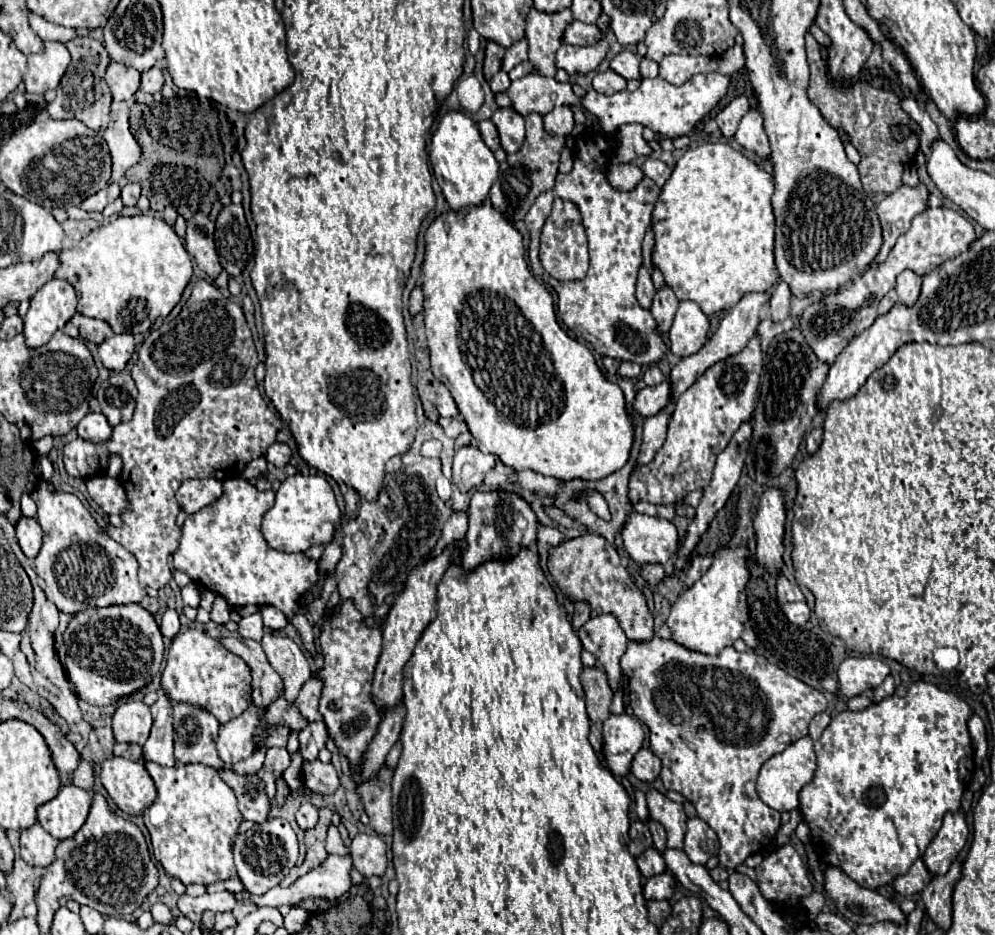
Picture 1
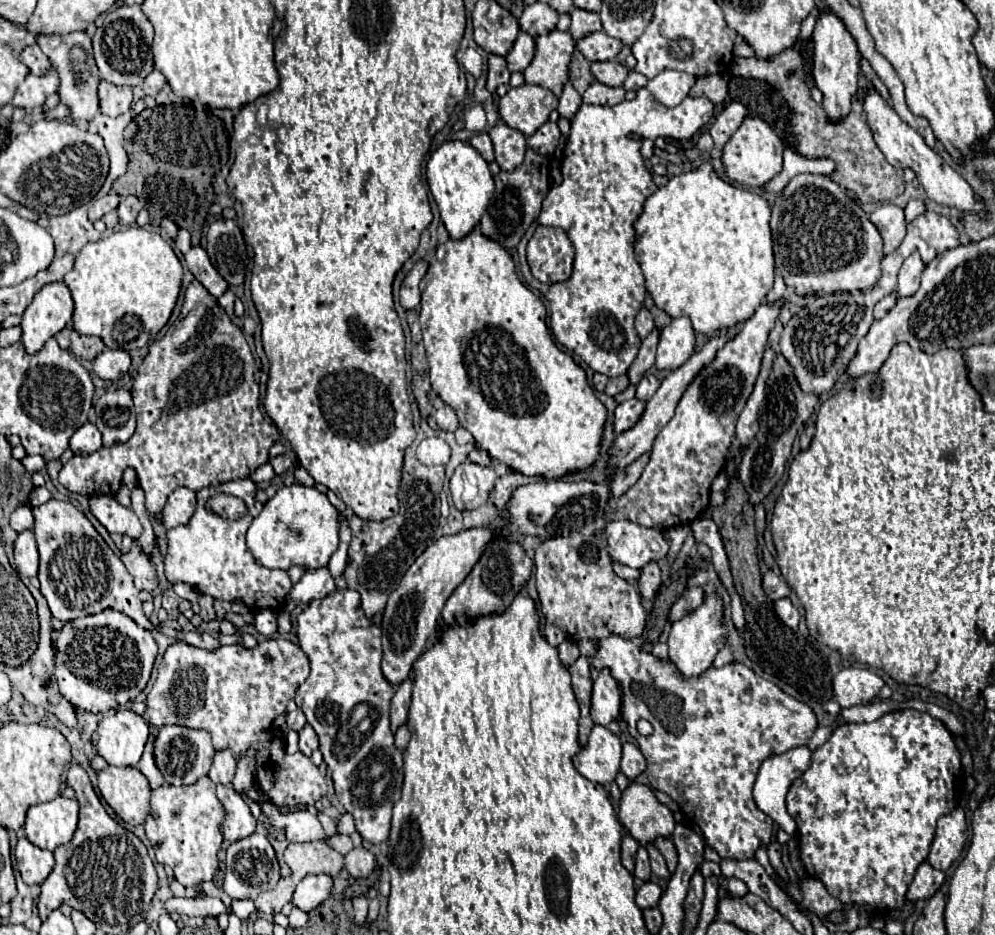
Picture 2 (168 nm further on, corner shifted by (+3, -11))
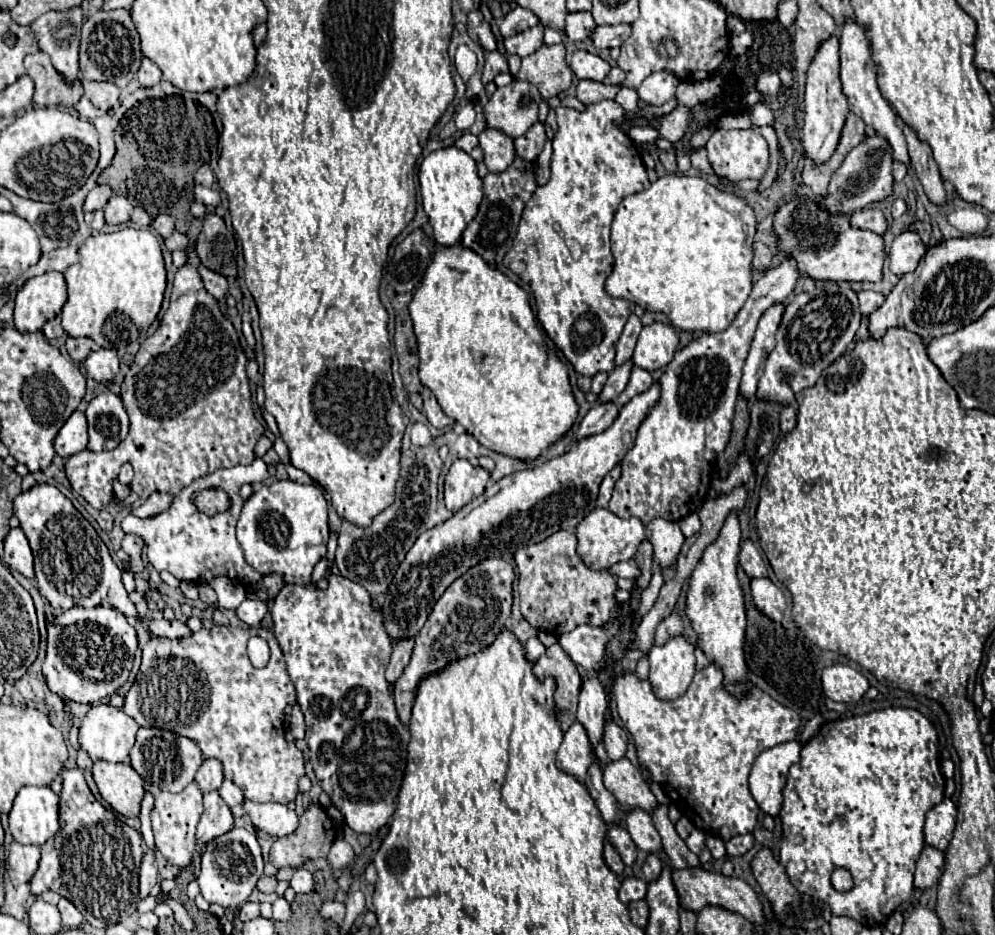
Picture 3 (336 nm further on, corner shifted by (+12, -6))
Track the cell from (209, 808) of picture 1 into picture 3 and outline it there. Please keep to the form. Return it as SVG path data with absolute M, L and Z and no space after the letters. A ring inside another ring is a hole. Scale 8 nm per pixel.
M189 783L181 793L169 793L169 791L161 791L155 799L155 807L151 813L151 823L153 823L153 833L155 833L155 845L159 849L159 853L167 859L167 863L185 869L191 865L193 855L195 855L195 831L197 831L197 823L201 819L203 813L203 793L199 789L199 785Z

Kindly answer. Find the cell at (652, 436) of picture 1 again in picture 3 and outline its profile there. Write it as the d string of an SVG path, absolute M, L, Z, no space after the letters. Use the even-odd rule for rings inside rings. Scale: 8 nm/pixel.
M617 465L615 469L611 469L603 483L601 483L601 491L599 491L599 499L597 499L597 505L599 507L607 507L609 499L611 499L611 493L613 493L613 487L615 487L615 481L621 477L621 465Z

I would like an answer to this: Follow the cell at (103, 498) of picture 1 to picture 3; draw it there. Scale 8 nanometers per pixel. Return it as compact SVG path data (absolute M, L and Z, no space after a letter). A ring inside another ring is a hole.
M255 459L251 465L239 465L239 467L229 467L229 469L219 469L207 477L195 479L191 485L187 485L173 501L173 505L149 519L139 519L133 515L127 515L121 523L125 533L133 533L145 539L147 545L147 559L157 571L169 571L173 577L179 581L189 581L195 585L205 585L211 579L223 575L229 577L235 583L241 583L245 589L251 589L257 581L263 579L263 575L251 565L247 565L243 557L243 549L239 541L235 539L235 525L239 519L239 513L243 509L245 499L239 495L239 489L243 483L249 481L263 481L267 479L267 465L263 459ZM207 487L219 487L225 489L233 501L231 509L227 513L219 513L213 517L207 517L193 505L193 493L199 489Z

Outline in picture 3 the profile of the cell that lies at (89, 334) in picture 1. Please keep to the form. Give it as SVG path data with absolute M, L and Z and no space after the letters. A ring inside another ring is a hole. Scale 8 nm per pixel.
M67 337L65 349L71 355L71 359L83 361L87 355L91 355L93 351L97 351L99 345L95 341L91 341L89 337Z

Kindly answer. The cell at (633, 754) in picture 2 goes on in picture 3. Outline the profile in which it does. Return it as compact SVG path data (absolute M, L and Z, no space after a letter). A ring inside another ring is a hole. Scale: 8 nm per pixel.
M613 721L605 723L605 747L611 761L619 761L625 757L627 751L627 733Z

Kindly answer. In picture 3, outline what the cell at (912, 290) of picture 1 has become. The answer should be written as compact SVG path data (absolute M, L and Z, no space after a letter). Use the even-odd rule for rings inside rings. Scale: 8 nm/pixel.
M905 231L901 235L895 237L893 245L891 245L891 253L889 253L889 269L897 275L897 277L903 277L905 273L913 273L919 259L925 255L925 247L919 239L917 233L911 233L911 231Z

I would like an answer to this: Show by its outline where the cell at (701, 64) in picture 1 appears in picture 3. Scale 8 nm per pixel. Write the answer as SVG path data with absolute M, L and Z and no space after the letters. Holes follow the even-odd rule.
M659 71L649 75L641 87L637 89L639 97L649 105L663 105L675 95L675 89L679 85L679 79L667 71Z

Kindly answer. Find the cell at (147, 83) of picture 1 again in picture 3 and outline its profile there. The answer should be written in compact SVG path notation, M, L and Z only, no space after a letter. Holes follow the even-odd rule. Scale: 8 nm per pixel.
M143 59L141 67L137 71L137 79L143 87L155 87L161 81L161 69L151 59Z

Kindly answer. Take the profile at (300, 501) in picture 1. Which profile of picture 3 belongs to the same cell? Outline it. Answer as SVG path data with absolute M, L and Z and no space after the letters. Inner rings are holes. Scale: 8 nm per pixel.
M275 481L253 493L237 521L237 541L243 547L245 561L263 575L281 573L285 583L307 585L315 563L325 555L329 541L327 501L317 485L299 485L295 481Z

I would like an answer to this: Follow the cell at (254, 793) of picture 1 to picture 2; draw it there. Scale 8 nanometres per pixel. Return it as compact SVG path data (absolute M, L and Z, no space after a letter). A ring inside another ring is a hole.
M218 786L218 800L226 810L226 818L220 824L224 840L236 842L250 836L256 828L256 818L250 814L246 800L234 792L232 786Z

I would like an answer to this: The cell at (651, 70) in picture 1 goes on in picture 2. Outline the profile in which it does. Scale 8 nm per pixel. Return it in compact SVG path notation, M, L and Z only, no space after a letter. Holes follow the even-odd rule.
M630 70L628 72L628 76L626 76L626 80L624 80L624 88L626 90L640 90L640 88L644 88L648 84L648 80L642 76L642 74L638 74L638 72L634 72L634 70Z

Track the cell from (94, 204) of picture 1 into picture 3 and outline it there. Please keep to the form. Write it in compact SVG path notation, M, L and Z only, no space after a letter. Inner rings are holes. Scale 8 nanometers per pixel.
M107 185L95 187L95 189L87 195L87 201L85 201L85 205L83 205L83 211L97 211L97 209L105 207L107 199L111 197L111 193L113 193L113 191L111 191Z

